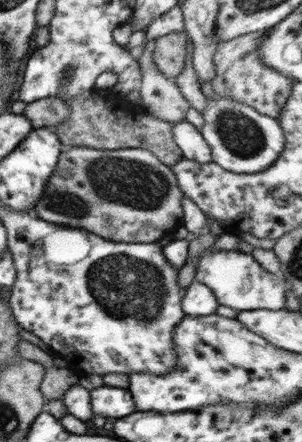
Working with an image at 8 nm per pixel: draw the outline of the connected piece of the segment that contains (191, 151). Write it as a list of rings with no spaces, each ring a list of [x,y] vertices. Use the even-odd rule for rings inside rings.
[[[181,121],[181,123],[173,124],[172,134],[175,143],[182,151],[183,157],[189,157],[189,159],[199,163],[212,161],[209,144],[201,135],[201,132],[191,123]]]

